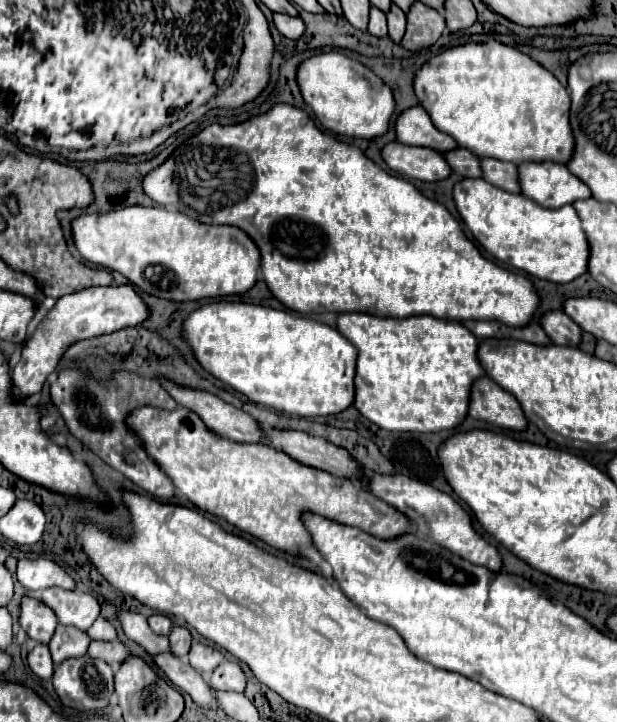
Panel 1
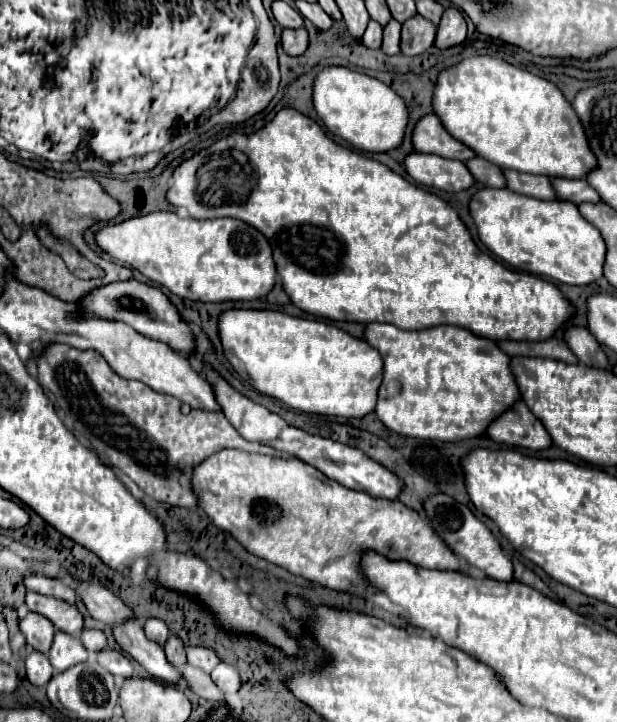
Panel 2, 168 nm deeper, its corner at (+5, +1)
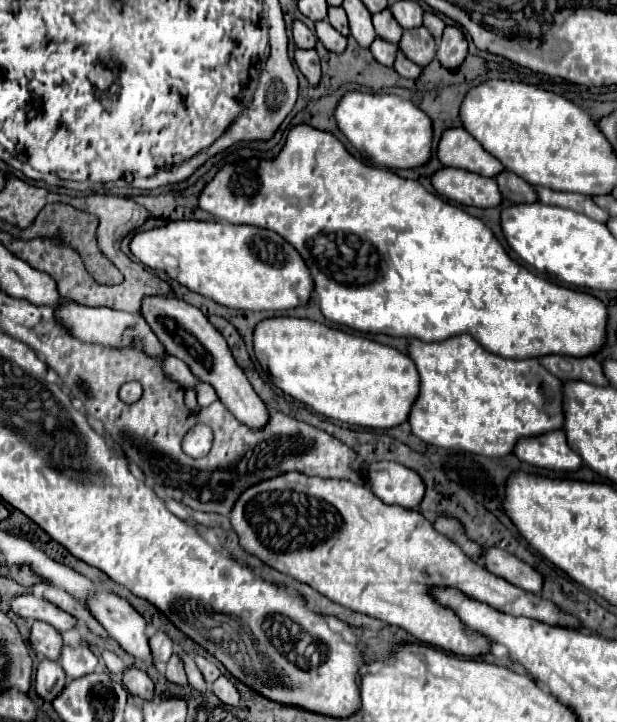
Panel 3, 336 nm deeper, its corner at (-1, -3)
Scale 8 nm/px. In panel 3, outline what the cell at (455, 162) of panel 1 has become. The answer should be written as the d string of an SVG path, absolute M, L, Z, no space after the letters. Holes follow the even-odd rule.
M502 171L494 179L496 179L504 199L508 199L512 203L534 203L536 201L534 187L530 183L526 183L522 177L518 177L516 173Z

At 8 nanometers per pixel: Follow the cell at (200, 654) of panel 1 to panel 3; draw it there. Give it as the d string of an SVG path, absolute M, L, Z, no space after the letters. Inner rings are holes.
M196 655L196 665L198 665L198 669L202 671L202 675L204 675L204 679L206 679L208 683L216 681L216 679L222 675L220 669L218 669L212 661L208 661L206 657L202 657L202 655Z

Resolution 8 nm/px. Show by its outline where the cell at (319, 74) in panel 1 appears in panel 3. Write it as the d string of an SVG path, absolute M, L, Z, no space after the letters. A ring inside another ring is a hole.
M348 91L334 111L338 129L350 145L374 165L388 169L410 169L424 165L432 151L432 121L412 101L390 93Z

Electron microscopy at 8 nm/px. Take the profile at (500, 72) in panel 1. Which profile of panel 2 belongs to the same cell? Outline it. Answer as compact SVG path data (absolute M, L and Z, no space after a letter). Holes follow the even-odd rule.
M470 57L442 71L434 89L434 111L452 137L502 169L584 179L598 165L584 127L560 89L500 59Z

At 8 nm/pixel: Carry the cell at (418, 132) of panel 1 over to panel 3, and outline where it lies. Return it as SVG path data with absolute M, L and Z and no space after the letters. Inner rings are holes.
M452 127L442 133L436 155L446 167L460 167L472 173L476 171L484 177L494 177L494 173L504 171L504 165L488 151L484 151L482 145L472 139L462 127Z

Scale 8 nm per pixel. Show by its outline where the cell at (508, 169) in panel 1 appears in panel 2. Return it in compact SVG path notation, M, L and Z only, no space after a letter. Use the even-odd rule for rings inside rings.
M504 171L504 175L508 181L508 189L512 189L516 193L544 199L544 201L558 199L550 179L544 175L530 175L530 173L520 173L520 171Z

